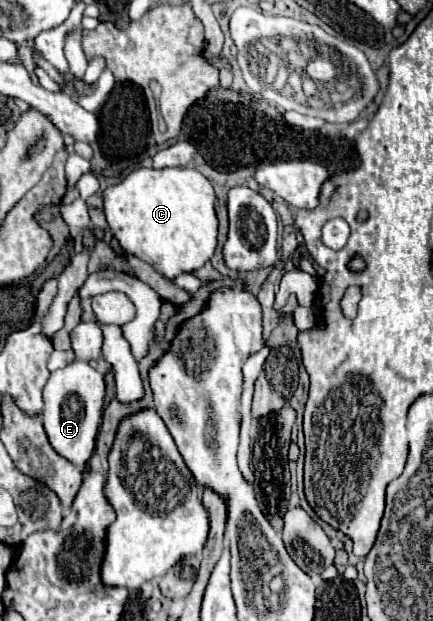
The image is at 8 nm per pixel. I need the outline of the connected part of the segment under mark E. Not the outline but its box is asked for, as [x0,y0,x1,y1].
[42,362,104,468]

